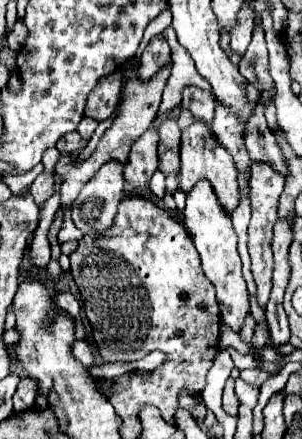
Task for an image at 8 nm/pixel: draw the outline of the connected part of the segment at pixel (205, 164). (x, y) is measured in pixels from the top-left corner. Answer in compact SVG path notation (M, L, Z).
M199 119L189 129L185 129L185 133L181 135L181 171L179 171L179 175L181 175L179 187L183 193L189 193L197 181L207 179L225 213L231 215L233 209L239 205L237 167L233 163L233 157L229 155L229 151L225 151L223 145L219 145L217 139L213 139L209 135L209 127L205 127L205 123L199 123Z

